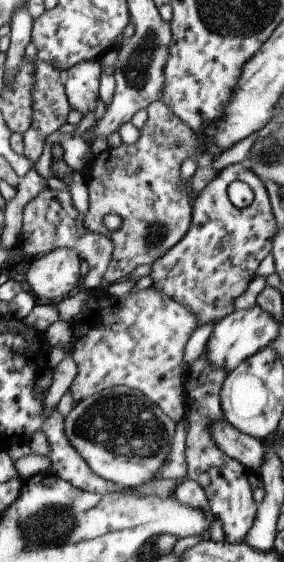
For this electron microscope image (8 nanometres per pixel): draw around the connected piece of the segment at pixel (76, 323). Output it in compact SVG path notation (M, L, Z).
M153 287L123 296L110 296L104 288L87 293L88 300L84 302L82 310L67 322L71 333L71 357L77 365L78 373L68 390L73 400L82 401L103 389L125 385L142 392L149 402L160 408L176 424L183 418L183 375L180 363L185 344L197 328L194 314Z

